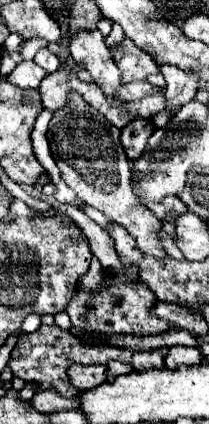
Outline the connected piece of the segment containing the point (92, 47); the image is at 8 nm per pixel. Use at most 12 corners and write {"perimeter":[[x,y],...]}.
{"perimeter":[[100,31],[70,35],[70,55],[106,97],[124,85]]}

